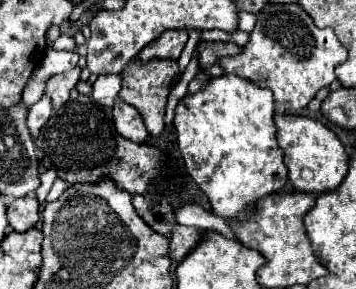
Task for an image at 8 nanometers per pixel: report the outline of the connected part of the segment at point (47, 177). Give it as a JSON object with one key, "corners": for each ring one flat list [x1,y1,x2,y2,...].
{"corners":[[44,171,44,173,40,175,40,189,36,189,38,203,44,203,50,187,52,187,52,183,54,183,54,179,56,179,56,173,52,173,52,171]]}

